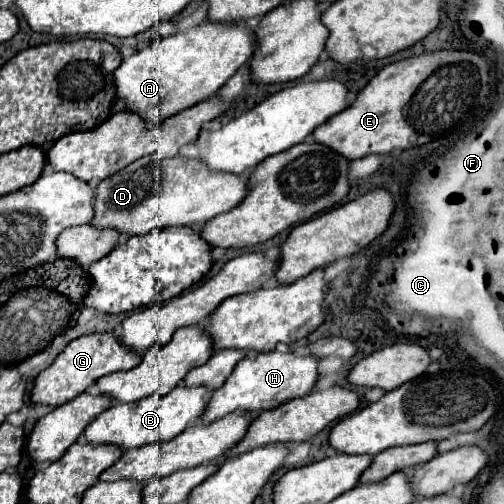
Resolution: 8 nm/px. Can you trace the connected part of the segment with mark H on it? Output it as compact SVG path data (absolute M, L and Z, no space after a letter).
M272 350L268 354L246 356L236 364L232 374L224 382L224 386L220 386L218 390L212 392L210 402L208 402L206 410L202 412L200 420L210 424L236 410L254 414L254 412L262 412L262 410L272 410L272 408L280 406L282 402L288 402L290 398L302 398L312 390L312 386L318 378L316 364L318 364L318 360L310 358L310 354L306 354L306 356L292 354L292 352L282 354L278 350Z

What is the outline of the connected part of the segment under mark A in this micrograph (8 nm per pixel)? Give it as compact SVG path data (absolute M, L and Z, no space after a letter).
M202 22L194 28L188 28L176 36L166 36L146 48L142 48L138 54L126 58L114 72L116 82L116 100L120 98L124 102L122 110L128 110L142 120L148 122L148 126L162 124L166 118L182 112L184 108L190 108L198 102L204 102L212 98L220 86L242 66L248 62L248 58L254 52L254 32L248 30L242 24L216 24L216 22Z

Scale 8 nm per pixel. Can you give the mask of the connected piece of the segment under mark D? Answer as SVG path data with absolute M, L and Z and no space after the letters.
M142 156L96 186L94 216L90 224L100 230L118 230L124 236L148 234L154 228L168 226L198 228L214 216L236 208L246 194L248 188L244 176L236 178L236 174L212 174L200 160L180 156L160 160L158 180L158 160L154 160L154 156Z

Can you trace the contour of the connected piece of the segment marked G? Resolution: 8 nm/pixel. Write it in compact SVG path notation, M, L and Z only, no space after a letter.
M112 334L80 336L80 338L72 340L56 356L56 360L36 376L34 388L30 392L30 402L46 404L46 406L66 404L68 400L74 400L78 394L82 394L88 386L92 386L92 382L96 382L96 378L112 374L112 372L120 372L120 370L130 370L132 366L136 366L136 362L140 362L140 356L130 350L124 350Z

